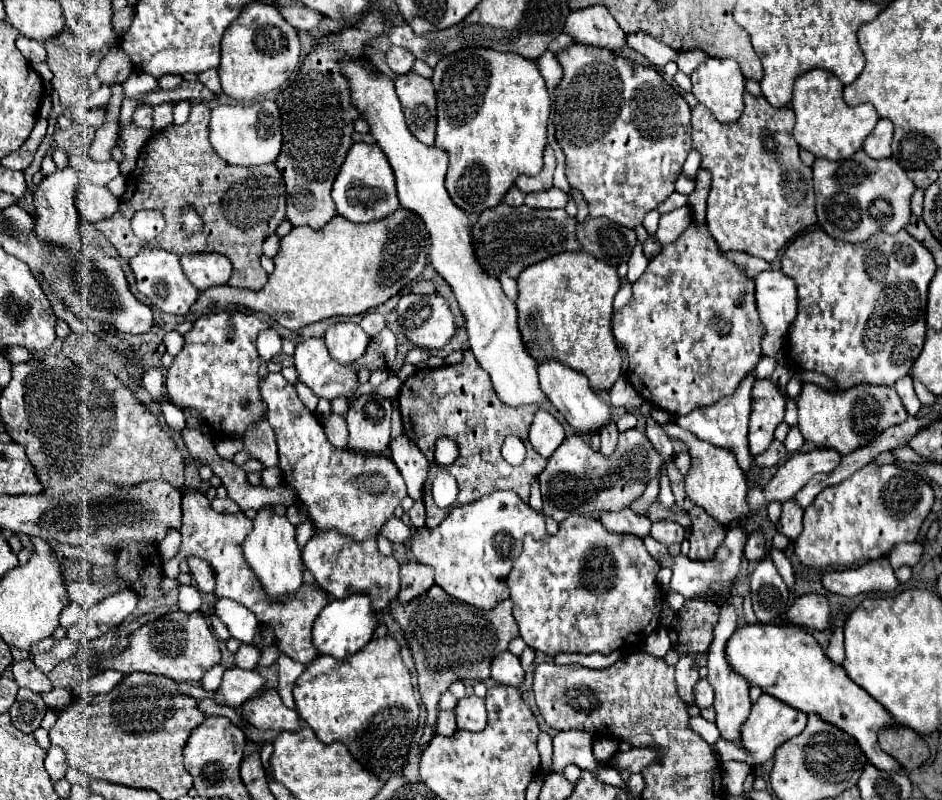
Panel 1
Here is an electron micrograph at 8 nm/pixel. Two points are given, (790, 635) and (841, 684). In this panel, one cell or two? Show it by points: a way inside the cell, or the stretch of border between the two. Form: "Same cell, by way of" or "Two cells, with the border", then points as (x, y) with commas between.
Same cell, by way of (833, 678)

